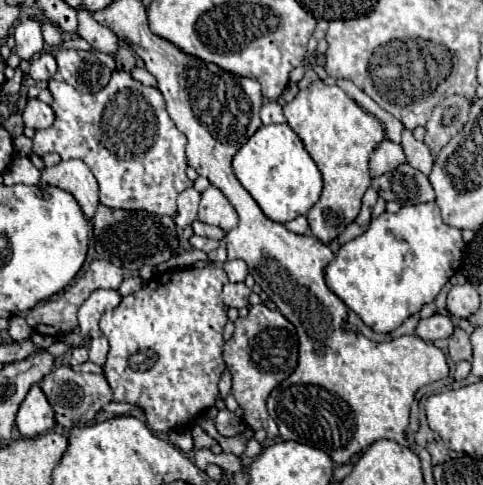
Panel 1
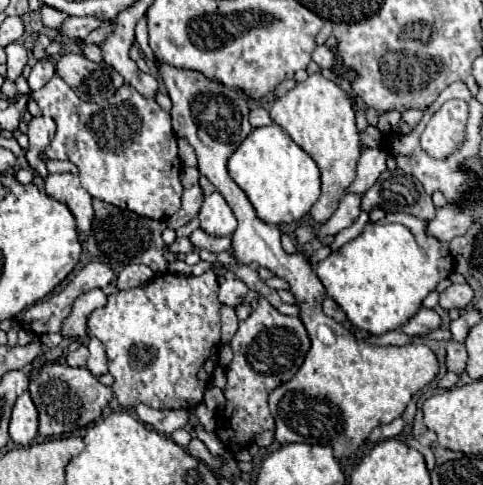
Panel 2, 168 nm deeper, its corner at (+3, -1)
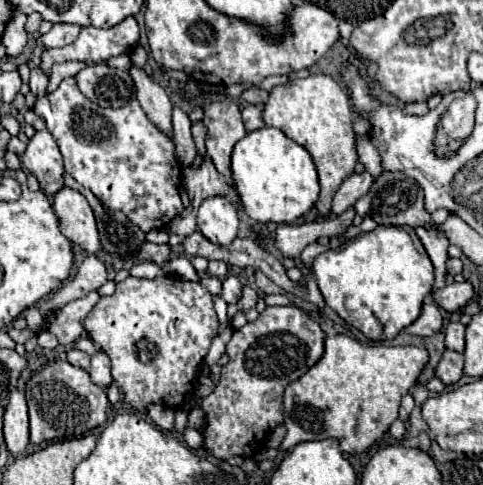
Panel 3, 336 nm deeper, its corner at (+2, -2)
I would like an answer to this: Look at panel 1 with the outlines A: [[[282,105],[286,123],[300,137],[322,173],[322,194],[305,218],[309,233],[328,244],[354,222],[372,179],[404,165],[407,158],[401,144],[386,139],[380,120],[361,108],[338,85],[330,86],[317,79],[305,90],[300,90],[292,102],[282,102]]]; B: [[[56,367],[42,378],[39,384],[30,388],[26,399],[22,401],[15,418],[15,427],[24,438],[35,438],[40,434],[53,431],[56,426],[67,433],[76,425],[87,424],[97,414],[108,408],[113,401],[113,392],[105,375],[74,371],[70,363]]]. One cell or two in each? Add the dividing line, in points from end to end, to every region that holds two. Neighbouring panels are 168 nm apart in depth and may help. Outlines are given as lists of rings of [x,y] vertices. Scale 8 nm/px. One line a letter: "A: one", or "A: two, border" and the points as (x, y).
A: two, border (385, 137), (371, 152), (367, 162), (368, 173), (372, 178)
B: two, border (39, 384), (41, 392), (47, 399), (53, 412), (55, 426)

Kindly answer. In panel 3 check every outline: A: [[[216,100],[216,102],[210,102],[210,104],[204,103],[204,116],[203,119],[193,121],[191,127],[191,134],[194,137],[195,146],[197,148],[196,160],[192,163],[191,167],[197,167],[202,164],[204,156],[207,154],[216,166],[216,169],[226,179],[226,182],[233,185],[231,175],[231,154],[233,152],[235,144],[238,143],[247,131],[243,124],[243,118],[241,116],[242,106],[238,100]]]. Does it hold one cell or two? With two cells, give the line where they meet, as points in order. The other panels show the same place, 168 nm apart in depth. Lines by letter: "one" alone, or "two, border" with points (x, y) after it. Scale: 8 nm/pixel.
A: two, border (203, 119), (202, 121), (207, 129), (204, 139), (204, 151), (206, 153)

